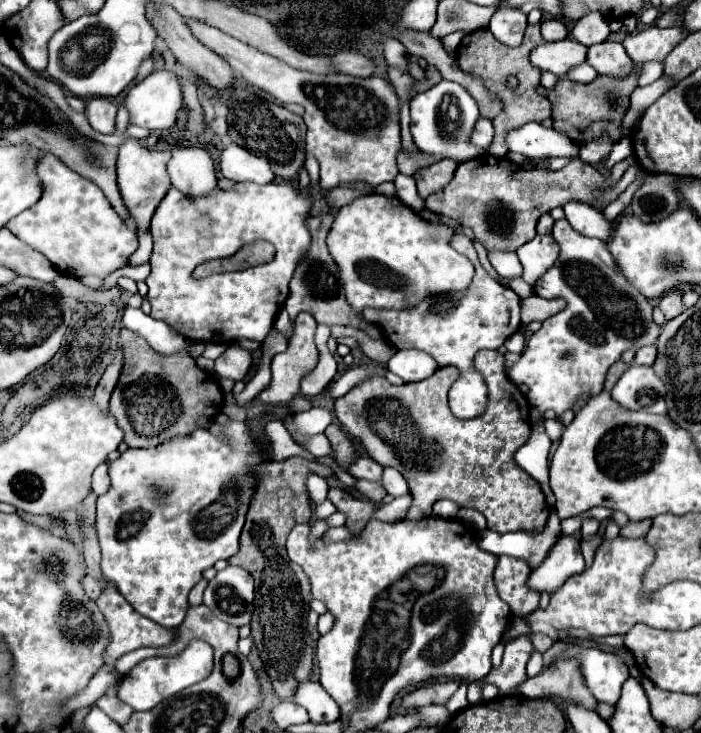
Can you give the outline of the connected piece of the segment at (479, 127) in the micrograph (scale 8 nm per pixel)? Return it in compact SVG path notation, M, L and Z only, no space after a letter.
M480 118L476 122L474 132L472 132L472 142L476 146L480 146L480 148L488 148L492 144L492 140L494 140L494 126L492 126L492 122L488 118Z

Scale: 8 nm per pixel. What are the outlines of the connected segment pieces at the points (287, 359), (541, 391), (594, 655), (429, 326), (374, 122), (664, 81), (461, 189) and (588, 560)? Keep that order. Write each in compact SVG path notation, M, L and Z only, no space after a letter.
M300 312L294 320L294 336L290 338L288 350L276 356L276 362L272 362L272 380L268 388L264 389L257 397L258 404L290 404L296 396L300 396L300 378L318 362L318 350L314 344L314 332L316 332L316 320L308 312Z
M564 220L554 222L552 236L560 246L560 254L558 260L548 268L548 272L538 278L538 282L534 284L534 292L540 298L562 298L566 300L566 308L542 322L542 328L530 336L522 358L508 372L508 378L514 384L526 384L530 388L526 398L540 416L544 416L548 408L552 408L556 416L560 416L564 410L570 410L574 406L574 400L578 400L578 396L586 390L590 390L590 396L598 394L602 390L608 368L622 356L624 350L654 344L660 334L660 328L652 322L652 304L618 272L602 240L578 234Z
M576 646L564 652L560 658L578 658L586 686L598 702L616 704L620 698L622 684L630 678L628 666L610 652L604 652L594 646Z
M454 234L450 238L450 246L458 250L460 254L468 256L474 266L476 274L472 278L472 284L466 290L460 292L444 292L444 294L432 294L418 302L418 306L408 310L376 310L368 308L362 312L362 316L380 326L384 330L384 336L392 346L396 348L416 348L428 352L438 366L456 366L460 370L458 380L452 384L448 400L450 410L456 418L474 418L478 414L484 414L488 406L488 386L474 368L474 356L480 350L494 350L504 344L506 338L510 338L520 328L520 298L516 292L512 292L508 286L502 286L496 282L480 264L478 254L472 246L472 240L464 234Z
M190 22L190 30L202 44L220 54L250 86L266 90L278 104L294 102L304 106L304 122L308 128L306 152L310 152L320 164L322 190L332 190L350 180L362 180L370 186L394 182L398 176L396 156L400 152L400 100L386 78L356 78L294 70L286 62L246 46L208 24Z
M660 76L656 82L652 82L650 86L638 86L634 92L632 92L632 96L630 96L630 108L628 108L628 112L626 112L626 116L624 116L624 120L622 120L622 126L626 128L626 130L630 130L632 128L632 124L634 124L634 120L638 118L638 114L642 112L642 110L646 110L648 106L652 106L666 90L670 90L672 86L676 86L676 82L674 80L670 80L670 78L666 78L666 76Z
M482 154L474 160L462 162L456 168L452 182L440 192L434 192L426 198L426 208L430 212L450 216L458 224L464 222L464 226L472 228L474 236L486 248L516 250L536 236L536 222L542 214L568 202L596 206L596 202L604 194L604 188L614 186L633 163L633 158L629 156L614 165L610 176L604 176L580 158L572 158L568 166L552 172L546 168L522 170L508 158Z
M596 534L596 536L593 536L588 540L584 540L584 539L581 540L580 548L585 560L586 569L592 565L595 552L598 546L600 545L601 541L602 538L598 534Z

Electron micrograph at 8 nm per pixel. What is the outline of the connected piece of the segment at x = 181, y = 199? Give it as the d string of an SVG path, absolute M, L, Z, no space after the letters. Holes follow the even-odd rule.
M274 180L268 186L260 186L254 182L236 184L236 190L216 190L206 198L186 198L176 188L160 202L158 210L152 216L152 236L154 236L154 250L150 256L152 272L146 278L148 284L148 302L152 306L150 316L156 320L164 320L172 326L178 334L188 340L202 340L202 342L222 342L230 344L238 338L250 338L262 342L270 332L278 310L284 306L288 296L288 282L296 268L296 262L302 258L306 248L310 246L310 234L304 224L310 212L310 198L298 194L290 182ZM254 240L268 240L274 244L276 254L270 262L260 266L250 266L240 272L224 272L224 274L210 274L202 280L194 278L194 268L212 258L230 258L242 244Z

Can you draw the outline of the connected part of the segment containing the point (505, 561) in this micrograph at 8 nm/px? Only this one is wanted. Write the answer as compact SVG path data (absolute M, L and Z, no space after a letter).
M498 558L498 566L494 572L496 588L514 616L524 616L538 608L540 594L536 594L536 590L528 586L528 574L530 566L526 562L520 562L520 558Z

